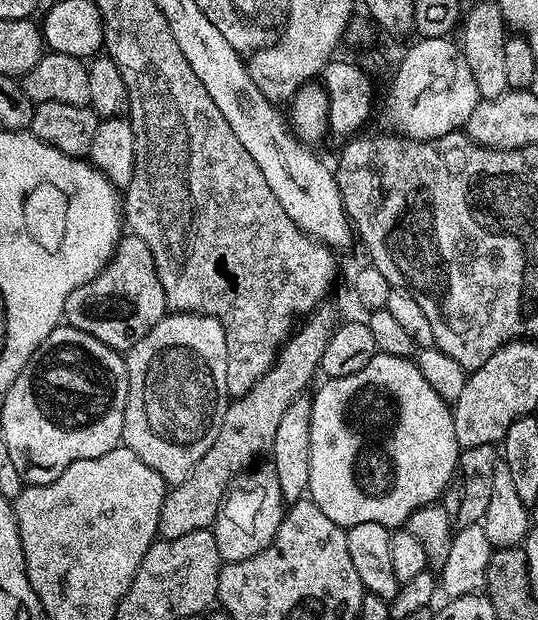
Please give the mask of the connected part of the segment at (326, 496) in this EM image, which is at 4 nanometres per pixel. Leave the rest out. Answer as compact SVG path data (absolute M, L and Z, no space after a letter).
M384 352L376 354L369 363L365 366L361 366L361 370L357 370L357 374L345 374L344 376L332 376L322 381L324 384L320 386L316 392L313 392L311 396L311 425L309 426L309 482L307 483L307 490L310 500L317 505L321 510L321 514L325 514L333 521L334 524L339 524L344 530L353 527L357 522L377 522L381 526L385 526L388 530L394 530L400 526L406 525L409 514L413 510L421 507L425 504L436 503L442 497L443 491L447 489L447 483L451 481L451 475L455 472L455 467L459 461L460 446L455 437L455 431L453 430L453 418L451 417L451 408L448 401L441 398L441 394L437 394L437 390L433 390L433 386L429 386L429 382L425 382L425 374L421 374L421 370L416 366L414 359L406 356L390 356Z

